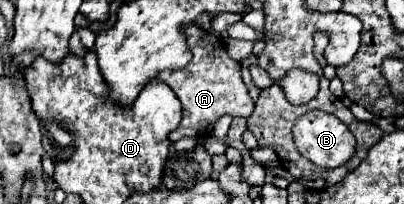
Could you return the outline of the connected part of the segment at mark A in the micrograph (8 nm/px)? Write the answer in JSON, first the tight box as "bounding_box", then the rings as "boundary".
{"bounding_box":[157,24,255,138],"boundary":[[[185,24],[183,34],[187,38],[187,46],[193,54],[191,62],[187,64],[185,70],[163,71],[157,76],[161,82],[165,82],[175,96],[181,100],[183,104],[183,120],[177,128],[179,138],[183,136],[209,136],[213,132],[215,122],[229,114],[229,116],[241,116],[241,118],[249,118],[253,114],[255,102],[249,96],[247,86],[241,80],[241,64],[237,60],[233,60],[223,42],[219,38],[215,38],[211,32],[207,34],[205,30],[201,30],[195,24]]]}

